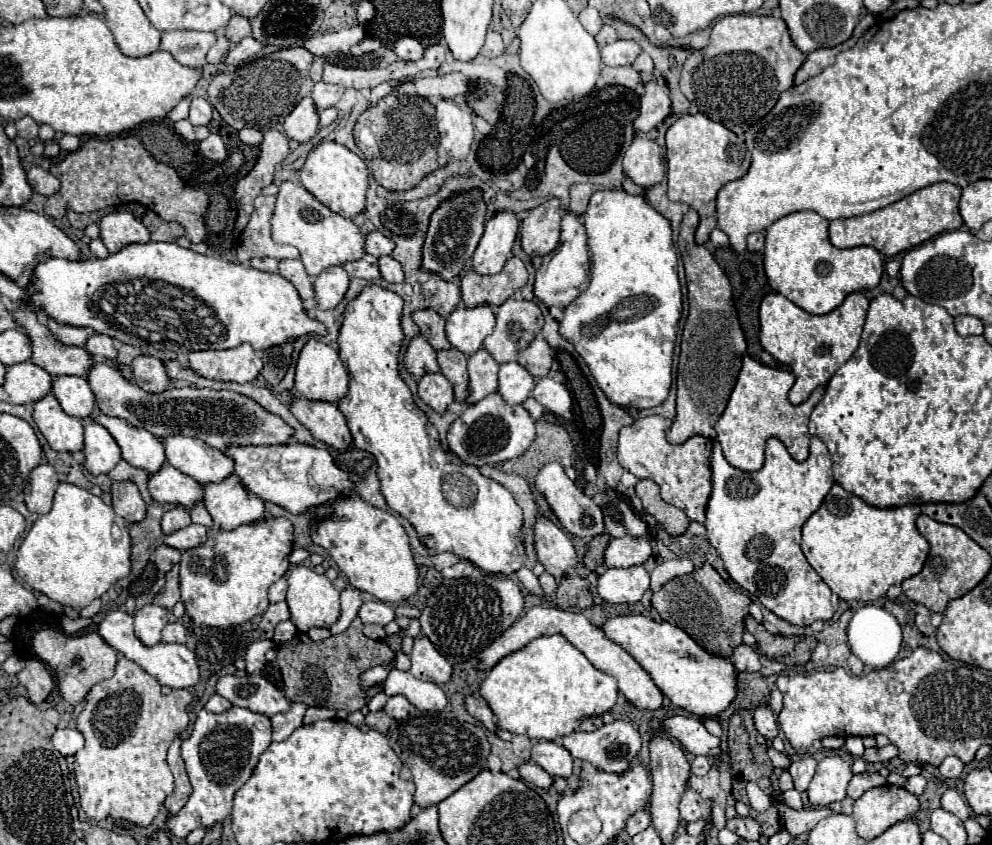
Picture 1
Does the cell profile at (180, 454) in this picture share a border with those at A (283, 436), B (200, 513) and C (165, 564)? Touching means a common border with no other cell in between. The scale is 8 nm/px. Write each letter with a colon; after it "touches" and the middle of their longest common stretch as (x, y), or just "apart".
A: touches (195, 437)
B: apart
C: apart

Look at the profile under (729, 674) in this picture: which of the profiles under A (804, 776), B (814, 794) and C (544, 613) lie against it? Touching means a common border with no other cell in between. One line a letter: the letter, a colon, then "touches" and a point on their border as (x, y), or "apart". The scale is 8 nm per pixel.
A: apart
B: apart
C: touches (635, 661)

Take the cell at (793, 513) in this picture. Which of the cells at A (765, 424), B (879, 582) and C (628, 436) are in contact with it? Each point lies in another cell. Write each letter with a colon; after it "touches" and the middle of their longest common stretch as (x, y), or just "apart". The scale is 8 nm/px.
A: touches (764, 454)
B: touches (803, 552)
C: touches (711, 480)

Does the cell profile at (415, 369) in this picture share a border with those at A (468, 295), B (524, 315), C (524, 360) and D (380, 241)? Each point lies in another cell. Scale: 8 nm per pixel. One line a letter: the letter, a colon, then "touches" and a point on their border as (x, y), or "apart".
A: apart
B: apart
C: apart
D: apart

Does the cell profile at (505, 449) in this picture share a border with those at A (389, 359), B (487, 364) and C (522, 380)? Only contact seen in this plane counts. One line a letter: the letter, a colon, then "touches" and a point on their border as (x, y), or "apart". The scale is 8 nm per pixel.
A: touches (461, 460)
B: touches (482, 399)
C: touches (506, 401)

